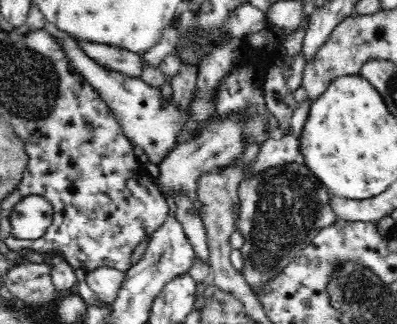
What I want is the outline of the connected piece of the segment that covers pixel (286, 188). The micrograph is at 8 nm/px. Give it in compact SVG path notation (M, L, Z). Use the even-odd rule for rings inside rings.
M285 162L282 165L276 165L275 167L269 168L268 170L263 170L258 173L256 180L251 181L242 181L237 186L238 193L238 203L237 203L237 213L235 226L242 237L244 237L244 244L239 249L241 251L242 257L244 258L243 268L239 271L244 276L244 279L250 284L250 287L253 289L256 295L263 295L265 289L267 288L268 283L270 283L277 275L280 275L280 272L288 267L291 261L305 248L313 237L316 237L317 233L320 233L320 229L324 226L332 225L338 217L332 212L332 208L328 207L328 189L324 187L324 184L320 185L318 178L301 162Z

